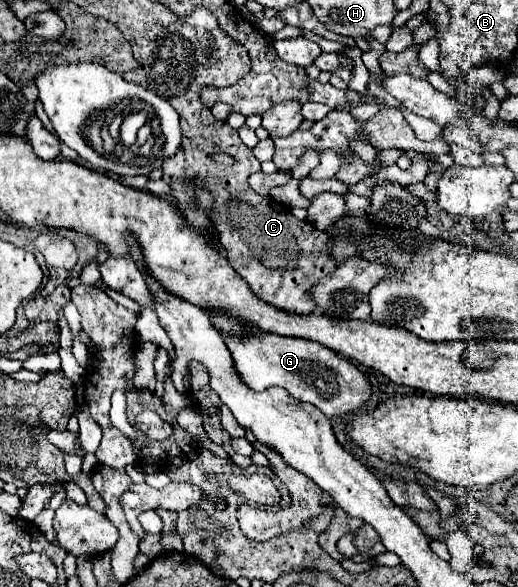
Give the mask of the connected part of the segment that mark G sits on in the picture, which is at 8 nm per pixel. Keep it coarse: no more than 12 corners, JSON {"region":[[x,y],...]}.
{"region":[[225,335],[245,385],[279,385],[329,419],[361,409],[371,385],[321,343]]}

